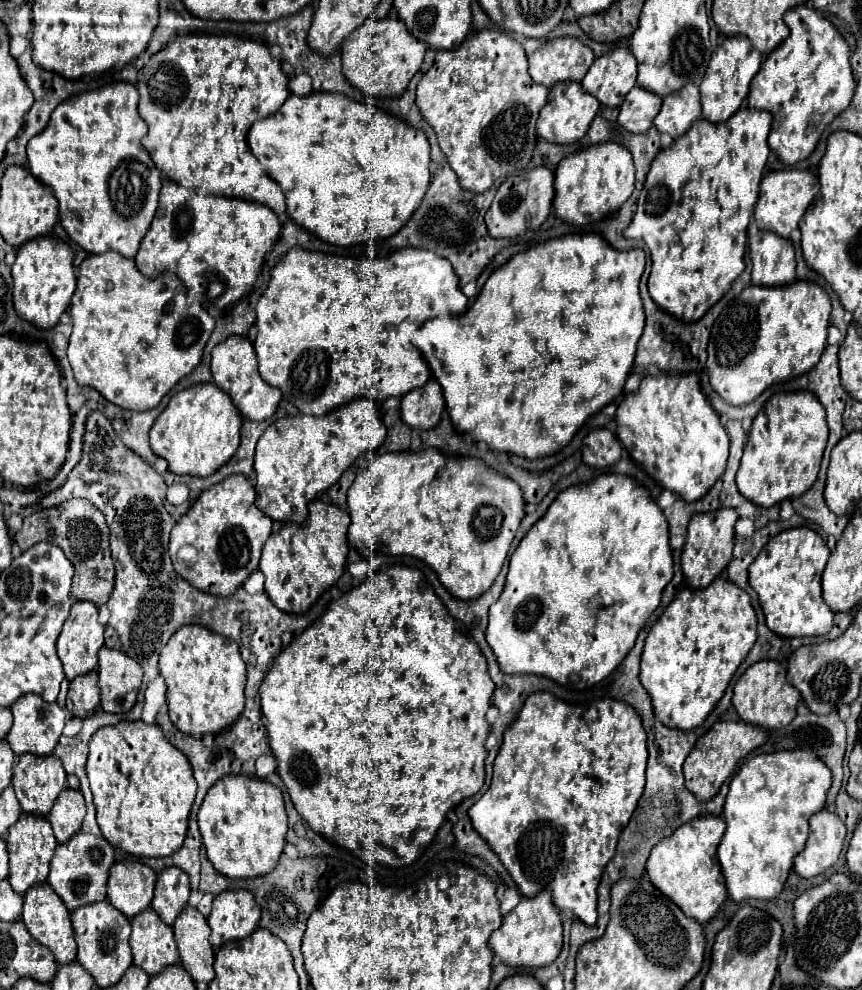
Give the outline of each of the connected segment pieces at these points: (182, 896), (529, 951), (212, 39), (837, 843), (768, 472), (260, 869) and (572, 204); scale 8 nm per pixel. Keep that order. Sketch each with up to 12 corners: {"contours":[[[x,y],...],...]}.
{"contours":[[[164,868],[152,908],[168,926],[190,896],[188,876]],[[548,890],[502,918],[488,940],[510,966],[540,968],[562,950]],[[180,34],[138,78],[166,178],[286,210],[252,122],[290,96],[266,43]],[[820,810],[794,858],[800,878],[830,870],[842,850],[846,826]],[[808,390],[776,392],[736,474],[762,508],[804,494],[828,426]],[[224,776],[198,812],[228,878],[274,870],[288,832],[278,786]],[[618,142],[586,146],[556,168],[554,212],[588,224],[634,190]]]}

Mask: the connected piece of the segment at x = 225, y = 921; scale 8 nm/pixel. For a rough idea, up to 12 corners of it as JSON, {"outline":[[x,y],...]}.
{"outline":[[246,890],[214,898],[210,944],[242,940],[260,908]]}

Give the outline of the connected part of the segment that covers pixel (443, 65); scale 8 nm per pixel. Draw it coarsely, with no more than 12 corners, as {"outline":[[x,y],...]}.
{"outline":[[520,42],[436,52],[416,106],[468,192],[528,168],[548,90]]}

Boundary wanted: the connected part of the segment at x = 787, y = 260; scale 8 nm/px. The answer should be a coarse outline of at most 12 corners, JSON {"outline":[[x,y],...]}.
{"outline":[[774,232],[748,236],[752,284],[796,280],[792,242]]}

